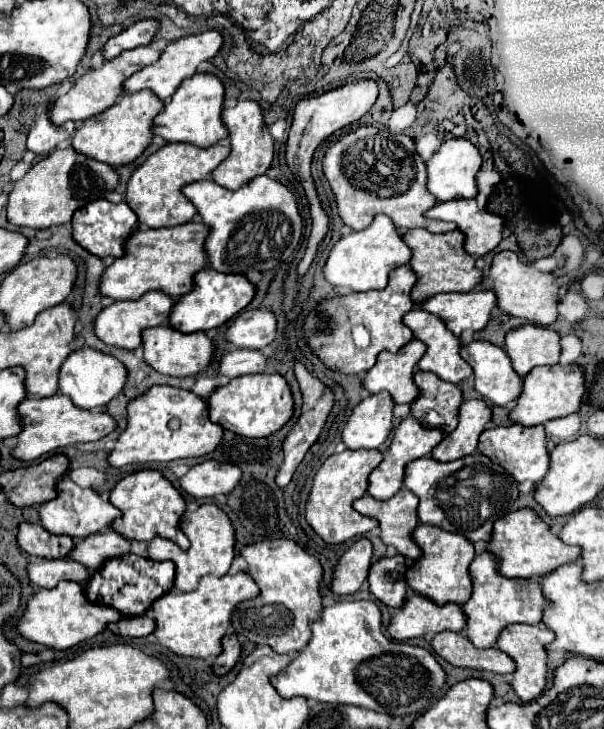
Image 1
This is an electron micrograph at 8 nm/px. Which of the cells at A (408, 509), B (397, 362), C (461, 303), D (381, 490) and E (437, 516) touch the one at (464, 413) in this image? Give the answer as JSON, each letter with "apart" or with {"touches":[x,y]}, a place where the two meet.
{"A":"apart","B":"apart","C":"apart","D":{"touches":[437,444]},"E":{"touches":[451,460]}}

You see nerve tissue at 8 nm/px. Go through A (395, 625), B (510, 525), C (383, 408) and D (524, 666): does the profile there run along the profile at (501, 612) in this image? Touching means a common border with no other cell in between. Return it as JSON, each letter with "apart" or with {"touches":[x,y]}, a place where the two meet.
{"A":{"touches":[465,619]},"B":{"touches":[504,575]},"C":"apart","D":{"touches":[514,623]}}

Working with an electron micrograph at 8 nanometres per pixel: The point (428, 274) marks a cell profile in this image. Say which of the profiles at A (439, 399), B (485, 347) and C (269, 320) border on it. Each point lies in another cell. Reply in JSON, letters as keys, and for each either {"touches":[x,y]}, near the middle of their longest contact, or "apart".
{"A":"apart","B":"apart","C":"apart"}

